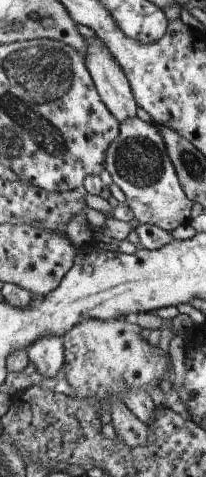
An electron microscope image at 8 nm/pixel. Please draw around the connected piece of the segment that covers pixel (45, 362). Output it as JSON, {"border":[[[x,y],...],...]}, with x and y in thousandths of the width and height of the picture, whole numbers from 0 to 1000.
{"border":[[[204,706],[131,730],[131,740],[141,759],[165,763],[228,803],[262,801],[291,771],[316,767],[316,734],[296,706]]]}

